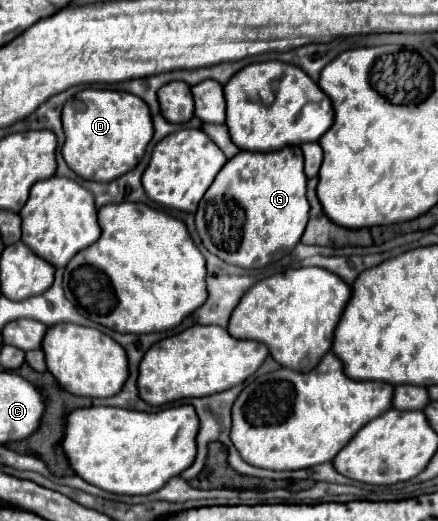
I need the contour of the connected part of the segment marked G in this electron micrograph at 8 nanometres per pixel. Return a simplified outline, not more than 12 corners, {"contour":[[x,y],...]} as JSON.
{"contour":[[300,147],[240,151],[196,211],[204,247],[260,269],[308,223]]}

